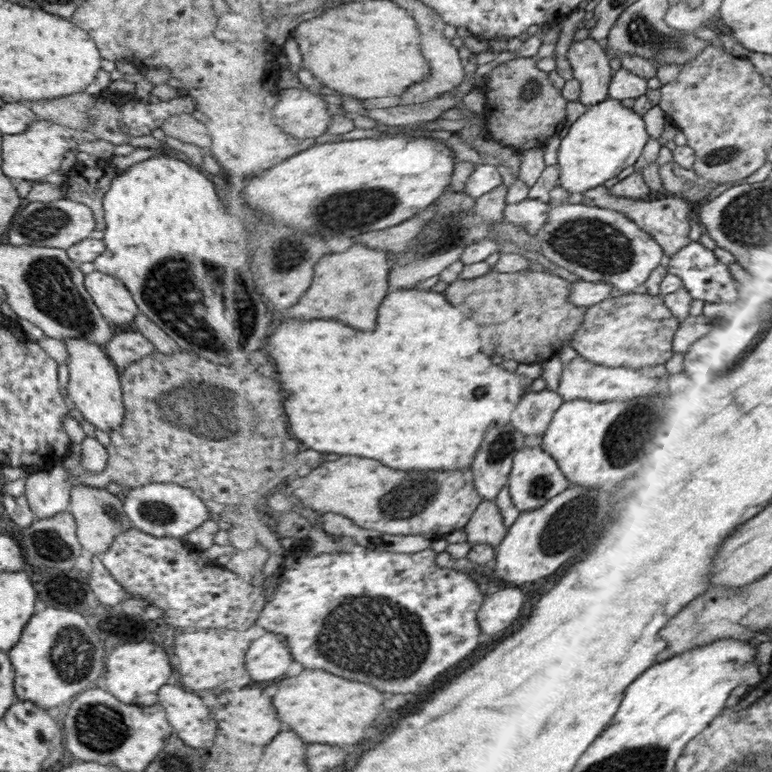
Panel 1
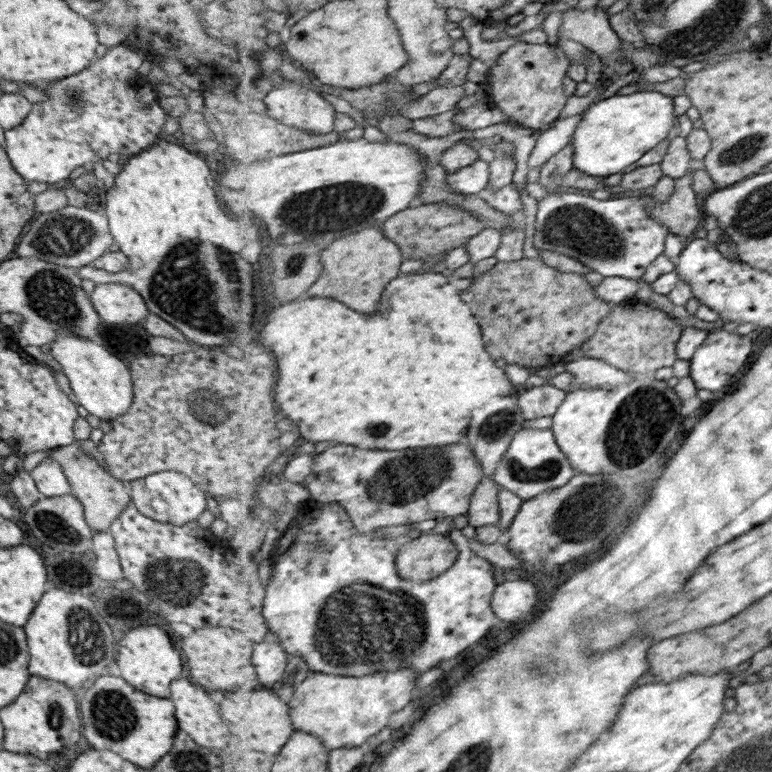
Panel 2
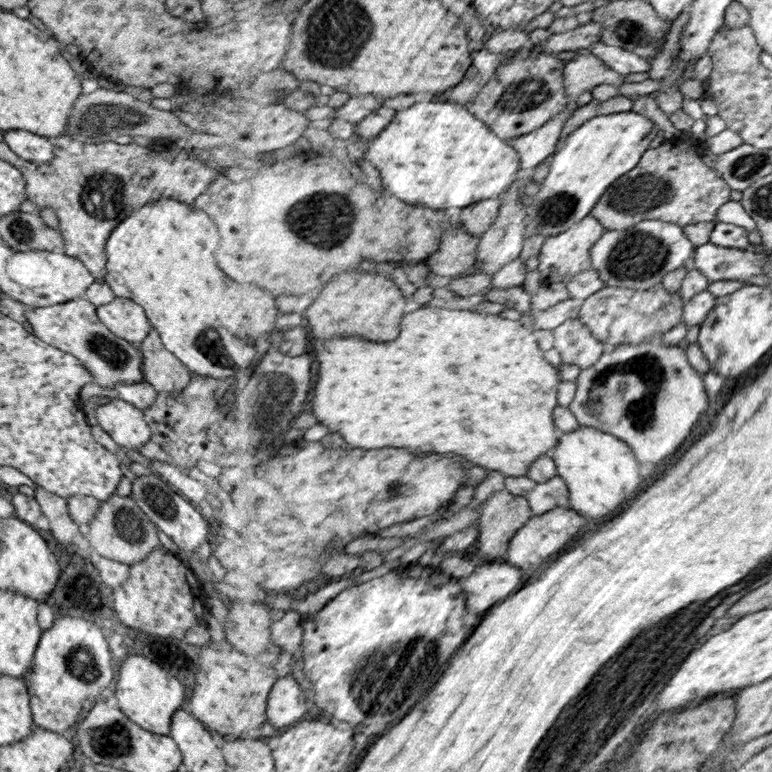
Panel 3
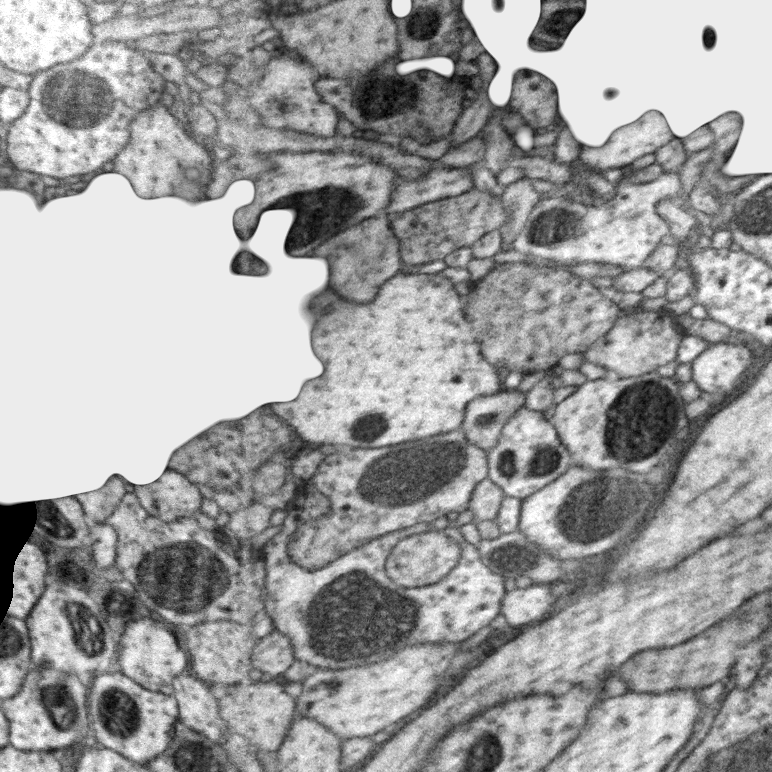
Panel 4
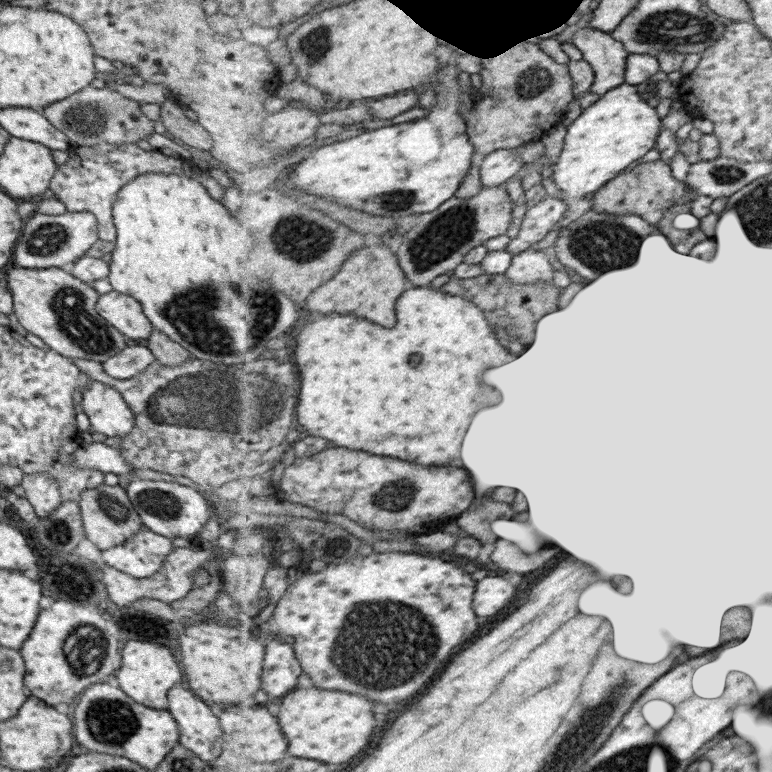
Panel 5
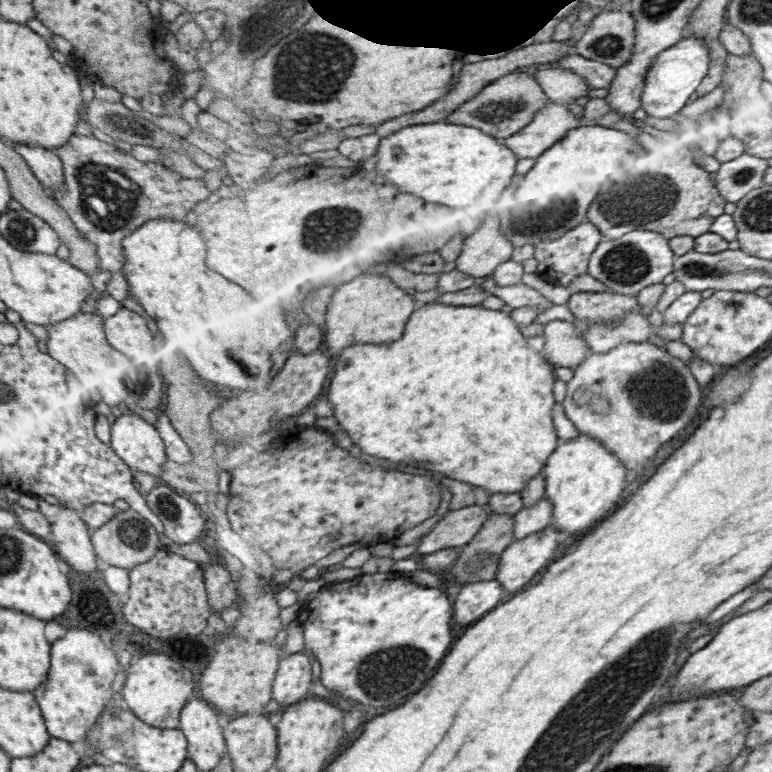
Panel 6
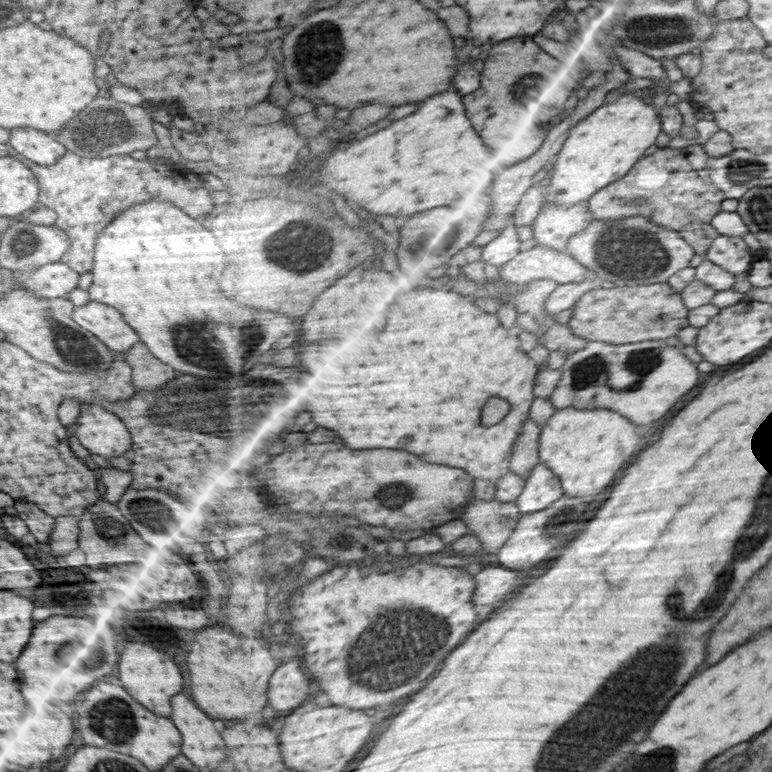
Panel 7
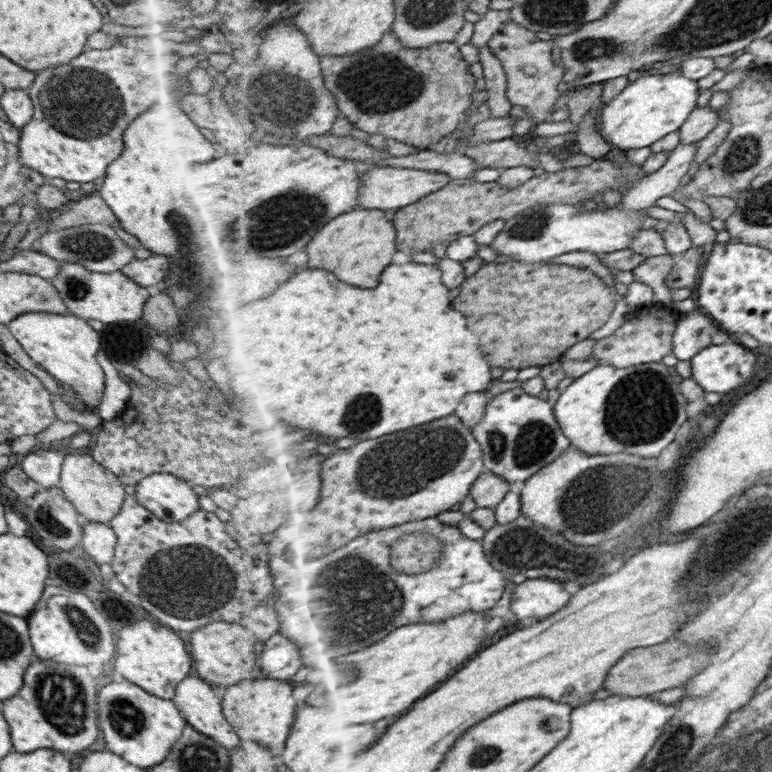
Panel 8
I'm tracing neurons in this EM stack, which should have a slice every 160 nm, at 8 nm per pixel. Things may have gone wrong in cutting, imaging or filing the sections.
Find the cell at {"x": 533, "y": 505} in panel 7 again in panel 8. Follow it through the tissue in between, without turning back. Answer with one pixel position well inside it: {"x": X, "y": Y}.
{"x": 521, "y": 435}

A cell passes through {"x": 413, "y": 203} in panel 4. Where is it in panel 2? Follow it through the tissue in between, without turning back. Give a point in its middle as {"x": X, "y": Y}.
{"x": 470, "y": 181}

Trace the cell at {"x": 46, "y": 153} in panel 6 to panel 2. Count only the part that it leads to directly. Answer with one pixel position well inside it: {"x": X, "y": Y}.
{"x": 9, "y": 110}

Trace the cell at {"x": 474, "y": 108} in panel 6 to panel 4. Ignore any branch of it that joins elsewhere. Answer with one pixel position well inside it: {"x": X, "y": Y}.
{"x": 533, "y": 78}

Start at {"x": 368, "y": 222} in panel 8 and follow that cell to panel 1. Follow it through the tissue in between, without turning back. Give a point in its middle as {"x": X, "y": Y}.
{"x": 350, "y": 286}

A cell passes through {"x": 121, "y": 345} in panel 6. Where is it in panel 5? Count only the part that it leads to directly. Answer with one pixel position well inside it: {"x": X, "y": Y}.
{"x": 123, "y": 313}

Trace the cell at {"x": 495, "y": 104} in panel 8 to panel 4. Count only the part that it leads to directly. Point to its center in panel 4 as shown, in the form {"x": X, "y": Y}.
{"x": 501, "y": 144}

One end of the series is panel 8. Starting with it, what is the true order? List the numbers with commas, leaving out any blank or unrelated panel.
8, 4, 2, 1, 5, 7, 3, 6

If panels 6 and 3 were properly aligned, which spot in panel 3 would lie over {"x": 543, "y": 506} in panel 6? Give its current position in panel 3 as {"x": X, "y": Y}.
{"x": 550, "y": 497}

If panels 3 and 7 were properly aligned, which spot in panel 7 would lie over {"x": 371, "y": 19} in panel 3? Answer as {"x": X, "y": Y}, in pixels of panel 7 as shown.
{"x": 357, "y": 37}

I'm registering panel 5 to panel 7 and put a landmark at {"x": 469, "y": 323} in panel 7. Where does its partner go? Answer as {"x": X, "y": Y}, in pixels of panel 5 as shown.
{"x": 474, "y": 330}

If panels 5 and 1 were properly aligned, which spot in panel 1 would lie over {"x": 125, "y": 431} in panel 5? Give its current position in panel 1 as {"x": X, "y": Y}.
{"x": 121, "y": 436}

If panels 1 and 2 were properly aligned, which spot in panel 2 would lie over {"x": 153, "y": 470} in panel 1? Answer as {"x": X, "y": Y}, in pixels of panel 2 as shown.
{"x": 154, "y": 460}

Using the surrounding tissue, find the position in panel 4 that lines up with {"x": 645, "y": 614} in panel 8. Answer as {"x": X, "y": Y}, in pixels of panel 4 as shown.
{"x": 647, "y": 622}

